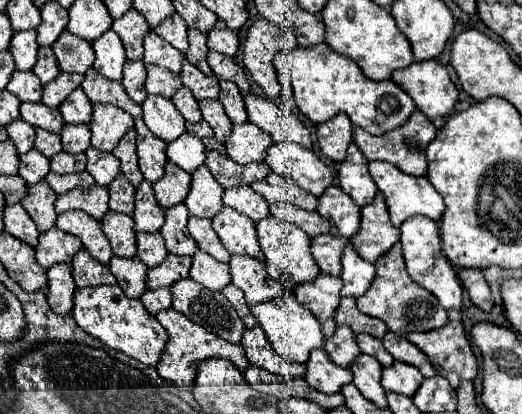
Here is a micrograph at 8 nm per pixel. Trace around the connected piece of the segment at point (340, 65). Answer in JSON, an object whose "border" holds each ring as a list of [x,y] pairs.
{"border":[[[319,43],[311,49],[284,49],[275,55],[273,65],[280,85],[289,81],[293,87],[293,97],[299,111],[317,125],[343,111],[349,115],[353,125],[361,129],[377,129],[377,133],[383,135],[395,127],[401,127],[415,111],[413,99],[401,87],[393,81],[375,83],[367,79],[353,59],[331,51],[327,43]]]}

